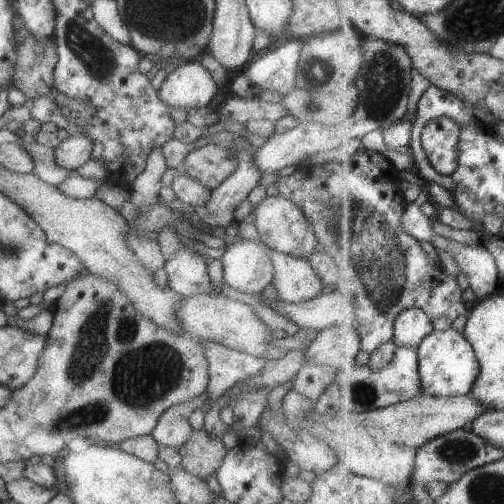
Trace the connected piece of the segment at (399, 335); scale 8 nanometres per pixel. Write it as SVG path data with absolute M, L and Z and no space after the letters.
M407 309L397 317L393 339L398 346L419 348L434 329L434 320L424 310Z

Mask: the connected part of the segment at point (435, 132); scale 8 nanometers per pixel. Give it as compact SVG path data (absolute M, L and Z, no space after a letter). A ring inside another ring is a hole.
M448 116L435 118L423 131L424 149L441 174L450 175L457 170L461 133L462 124Z

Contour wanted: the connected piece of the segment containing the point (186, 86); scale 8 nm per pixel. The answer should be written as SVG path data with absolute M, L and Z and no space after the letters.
M198 59L175 66L157 90L161 102L185 110L207 105L216 92L211 74Z

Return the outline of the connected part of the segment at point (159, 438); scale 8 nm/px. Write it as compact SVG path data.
M203 396L187 402L170 406L157 419L156 425L150 432L159 446L179 448L192 433L189 425L189 414L203 406Z

